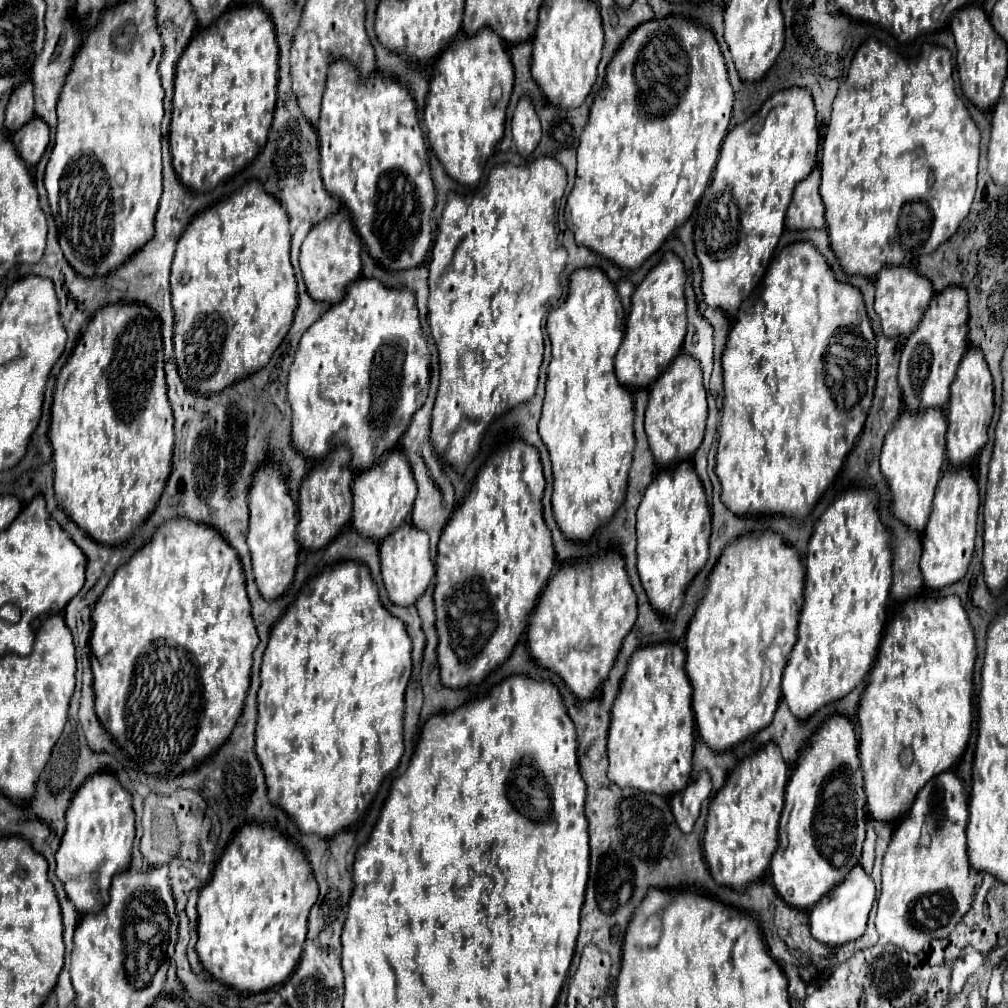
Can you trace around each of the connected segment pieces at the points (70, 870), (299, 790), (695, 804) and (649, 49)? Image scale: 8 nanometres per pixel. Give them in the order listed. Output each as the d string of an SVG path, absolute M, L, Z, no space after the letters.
M113 774L93 776L77 790L73 796L71 806L67 810L67 828L61 838L61 846L57 850L57 878L63 882L65 892L79 914L93 914L105 908L109 902L109 886L111 878L119 872L129 870L131 864L131 846L135 840L135 814L131 808L131 794L119 784Z
M347 560L345 564L335 564L333 568L325 568L323 574L311 578L305 588L299 592L295 604L281 616L281 620L273 626L273 636L269 638L269 646L263 656L261 664L261 688L259 688L259 716L255 728L255 752L257 758L261 756L261 768L265 772L267 794L273 806L279 806L289 814L289 818L299 826L303 834L317 834L317 836L335 836L347 828L351 828L371 806L383 778L399 766L403 756L403 712L405 712L405 688L413 670L411 660L411 640L405 630L405 624L391 616L381 600L373 578L369 576L369 568L365 564L353 564Z
M703 772L695 782L687 784L685 790L677 792L671 798L671 808L673 808L673 816L677 820L677 826L683 832L691 832L695 820L699 818L701 812L701 804L705 798L709 798L711 794L711 780L709 774Z
M667 16L663 20L651 20L641 24L639 28L635 28L629 38L625 40L625 44L621 44L619 52L613 56L613 60L607 66L607 78L605 84L601 88L601 92L597 94L593 106L591 106L591 114L587 120L587 126L581 134L581 144L577 150L577 178L575 178L575 186L567 198L567 216L569 216L569 228L575 234L575 242L579 246L585 246L589 250L593 250L595 254L615 262L619 268L627 268L627 270L637 270L641 268L641 264L653 254L657 252L663 242L679 228L683 226L693 210L695 204L699 202L701 194L705 192L705 188L711 182L711 174L715 168L715 162L719 158L719 148L729 132L729 120L731 120L731 112L733 112L733 90L729 84L729 74L725 68L725 60L723 54L719 50L719 44L713 36L713 32L709 32L709 28L697 26L691 20L679 18L679 16Z

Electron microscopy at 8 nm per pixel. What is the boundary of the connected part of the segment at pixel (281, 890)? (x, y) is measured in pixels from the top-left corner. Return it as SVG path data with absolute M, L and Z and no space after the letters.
M245 824L225 848L215 866L211 882L199 892L197 900L197 954L205 970L221 984L239 992L259 994L283 984L297 968L307 936L307 916L319 894L311 864L301 848L289 842L277 828L267 824Z

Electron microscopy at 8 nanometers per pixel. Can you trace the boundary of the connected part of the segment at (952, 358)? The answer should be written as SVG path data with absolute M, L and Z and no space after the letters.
M949 286L947 290L933 296L925 320L919 328L905 340L901 350L899 366L899 386L903 394L903 408L907 412L921 412L927 408L945 408L949 404L949 388L955 380L957 368L969 348L967 342L967 292L959 286Z

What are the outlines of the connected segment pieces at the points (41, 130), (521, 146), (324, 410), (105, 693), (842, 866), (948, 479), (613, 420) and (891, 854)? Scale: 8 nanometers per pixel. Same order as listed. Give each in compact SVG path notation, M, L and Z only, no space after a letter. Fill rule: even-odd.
M35 116L21 132L13 134L13 144L27 166L37 166L49 146L49 126Z
M521 100L513 112L513 142L521 156L529 156L539 140L541 140L541 122L537 120L537 112L529 100Z
M359 278L357 282L353 282L347 288L345 298L339 304L331 306L317 322L313 322L299 340L295 360L287 374L287 400L291 404L291 444L293 444L293 448L297 448L297 452L301 452L307 460L323 460L335 446L347 446L351 452L353 470L363 472L363 470L373 468L385 452L389 452L397 446L399 438L411 424L413 414L423 406L427 392L429 392L429 362L431 362L431 354L429 354L427 342L421 334L421 324L417 318L417 306L415 306L413 292L409 292L407 288L391 290L391 288L383 286L377 278Z
M169 520L161 524L151 542L147 542L125 566L117 568L113 580L105 588L103 596L95 604L95 610L91 614L93 620L93 634L91 634L91 670L93 670L93 692L95 692L95 714L105 726L105 730L117 740L117 744L127 752L133 764L141 768L145 774L153 776L169 776L169 774L183 774L197 764L201 764L211 752L215 752L233 732L233 726L237 718L243 712L245 696L249 690L251 680L251 664L253 664L253 652L259 644L259 636L251 618L251 604L247 598L245 588L245 576L243 568L239 564L237 552L229 546L229 542L217 532L215 528L207 524L197 524L191 520Z
M833 716L813 736L813 744L801 756L801 764L793 768L785 790L785 808L779 822L781 838L769 872L775 892L787 906L811 910L831 888L845 880L851 868L859 864L865 822L865 792L855 728L845 716Z
M961 468L961 472L947 470L939 480L931 520L923 534L921 572L923 572L925 588L931 590L945 588L949 584L959 582L967 574L975 550L977 514L979 514L979 490L971 472L967 468Z
M581 268L571 276L571 290L565 304L547 318L547 332L553 358L547 372L547 394L539 420L539 434L547 444L553 464L553 514L561 534L571 542L589 542L625 502L629 468L633 462L633 394L615 376L615 354L623 340L625 312L615 286L599 268Z
M947 770L935 778L931 778L919 792L909 814L899 822L895 834L891 838L889 850L883 858L883 884L881 896L877 902L877 932L885 942L891 942L907 952L919 952L933 938L947 938L961 916L969 910L973 902L973 880L971 880L971 864L967 858L967 796L963 788L963 780L955 770ZM923 826L931 830L931 846L927 850L919 850L917 842Z

